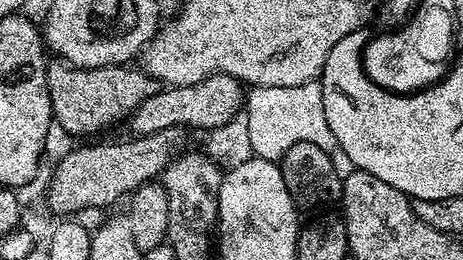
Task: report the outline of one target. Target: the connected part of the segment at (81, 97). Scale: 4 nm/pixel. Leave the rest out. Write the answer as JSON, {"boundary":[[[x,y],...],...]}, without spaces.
{"boundary":[[[56,60],[49,65],[46,84],[50,92],[50,104],[52,105],[52,116],[57,127],[61,126],[68,134],[80,138],[76,140],[88,140],[91,134],[100,134],[103,130],[111,128],[115,122],[123,123],[136,110],[136,106],[146,100],[158,89],[156,79],[141,72],[139,69],[128,70],[127,65],[103,66],[102,68],[82,68],[81,66],[69,66],[63,61]]]}

